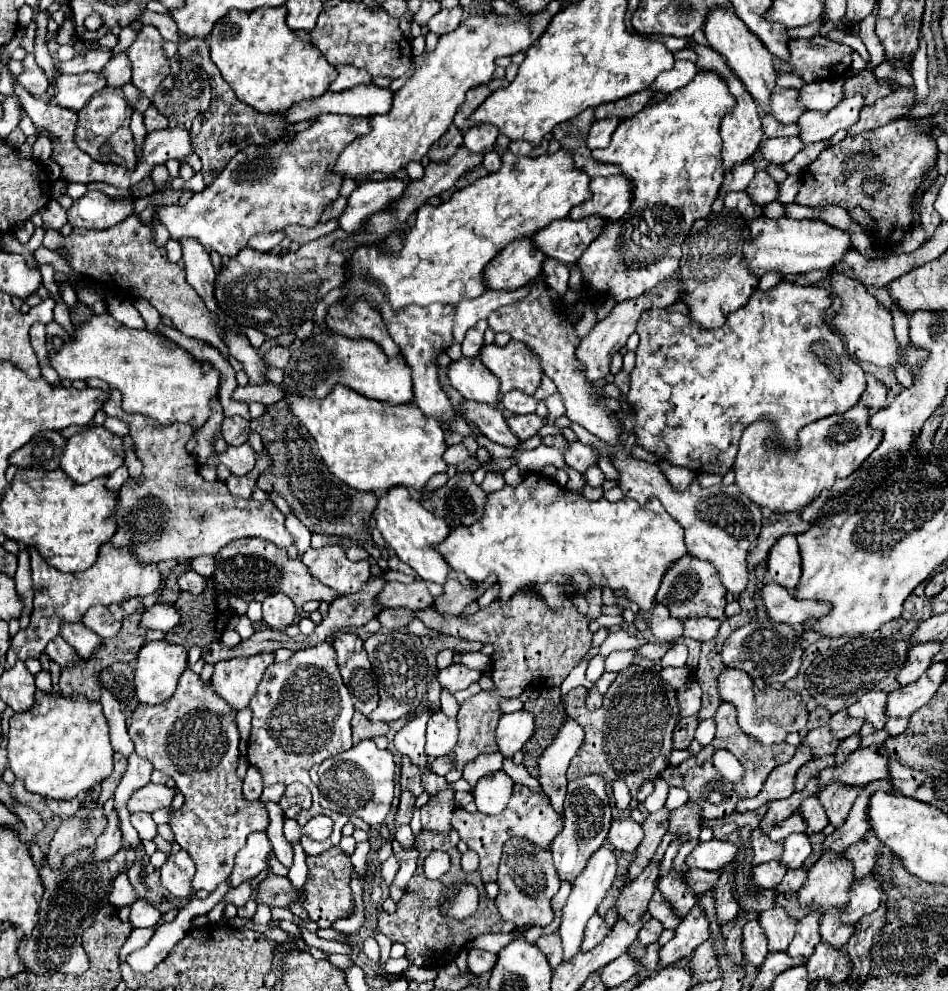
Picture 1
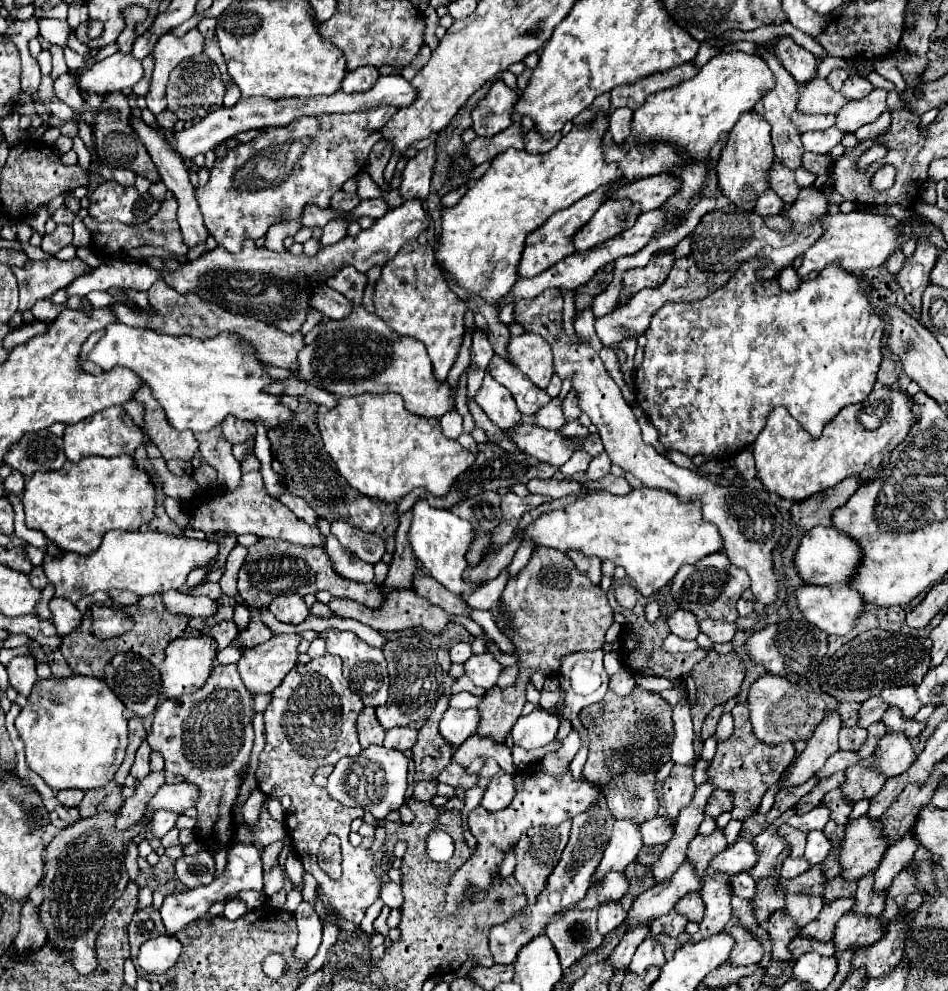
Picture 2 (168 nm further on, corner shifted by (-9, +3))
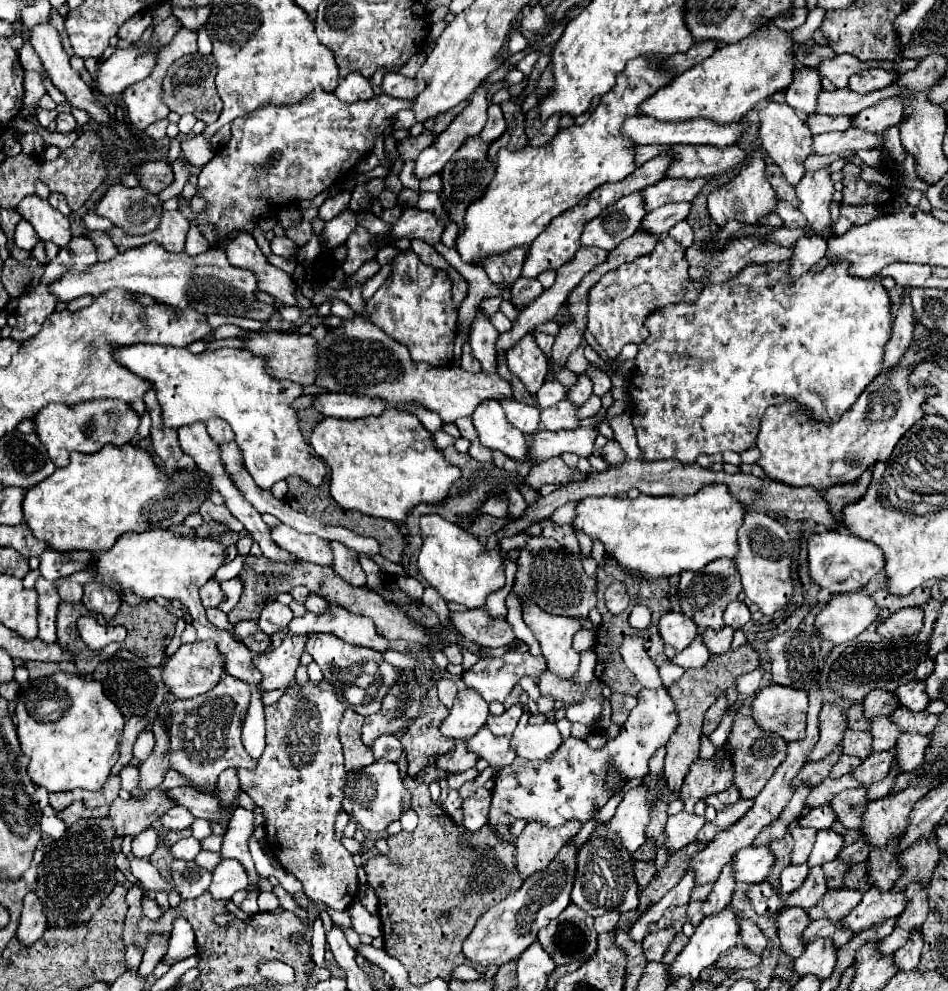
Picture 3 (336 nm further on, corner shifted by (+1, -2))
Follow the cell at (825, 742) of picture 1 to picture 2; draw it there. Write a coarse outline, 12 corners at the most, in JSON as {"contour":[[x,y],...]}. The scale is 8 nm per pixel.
{"contour":[[861,726],[841,728],[839,748],[859,750],[867,740]]}

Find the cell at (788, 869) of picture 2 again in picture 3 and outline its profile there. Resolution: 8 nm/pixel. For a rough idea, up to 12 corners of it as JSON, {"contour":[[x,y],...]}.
{"contour":[[807,863],[787,865],[781,875],[781,893],[803,885],[809,873]]}

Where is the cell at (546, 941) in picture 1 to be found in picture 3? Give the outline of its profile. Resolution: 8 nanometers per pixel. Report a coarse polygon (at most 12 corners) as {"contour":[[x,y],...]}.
{"contour":[[559,915],[537,941],[557,967],[593,955],[593,917]]}

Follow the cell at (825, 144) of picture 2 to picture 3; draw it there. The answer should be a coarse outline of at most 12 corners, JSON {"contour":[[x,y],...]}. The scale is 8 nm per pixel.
{"contour":[[853,127],[813,137],[817,155],[845,155],[883,145],[881,133]]}

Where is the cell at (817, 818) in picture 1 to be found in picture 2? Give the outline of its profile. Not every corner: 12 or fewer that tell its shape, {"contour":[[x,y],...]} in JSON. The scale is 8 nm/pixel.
{"contour":[[837,788],[831,790],[823,806],[831,810],[837,824],[847,824],[853,802]]}

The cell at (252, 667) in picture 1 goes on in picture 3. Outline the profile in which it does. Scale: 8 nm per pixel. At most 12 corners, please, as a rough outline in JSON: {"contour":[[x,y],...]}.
{"contour":[[307,635],[253,655],[261,689],[293,683]]}

